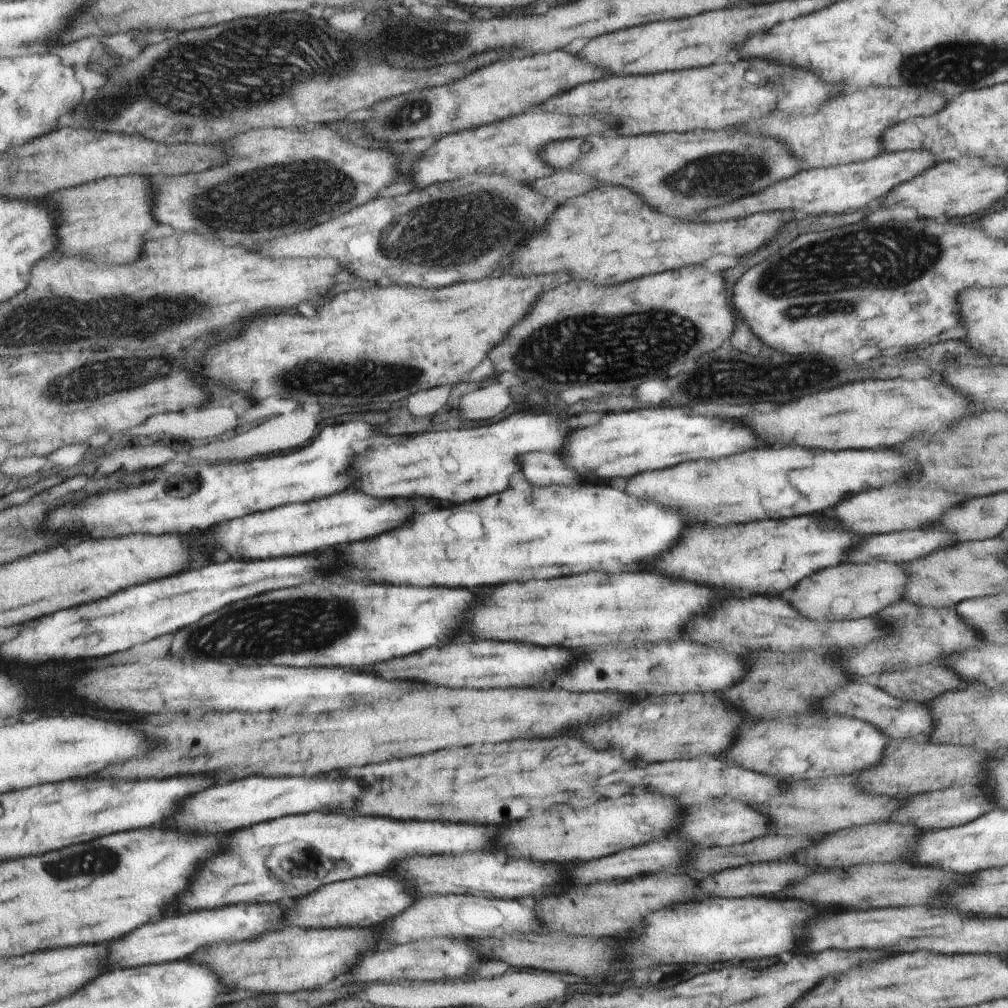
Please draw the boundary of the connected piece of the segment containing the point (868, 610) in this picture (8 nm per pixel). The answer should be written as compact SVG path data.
M841 564L835 568L823 568L823 572L815 572L815 576L807 576L801 582L801 602L799 602L799 586L791 588L787 594L787 602L807 620L847 620L847 618L863 618L871 616L885 608L889 602L899 600L899 592L905 586L905 576L899 572L897 564Z

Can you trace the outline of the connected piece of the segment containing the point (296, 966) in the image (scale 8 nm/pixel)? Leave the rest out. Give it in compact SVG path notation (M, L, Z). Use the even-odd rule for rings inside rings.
M285 928L267 932L247 942L225 942L217 946L203 946L187 962L207 964L227 982L231 990L245 992L297 992L309 990L327 982L333 982L337 976L347 972L357 958L375 946L375 930L363 928L337 928L337 930L301 930Z

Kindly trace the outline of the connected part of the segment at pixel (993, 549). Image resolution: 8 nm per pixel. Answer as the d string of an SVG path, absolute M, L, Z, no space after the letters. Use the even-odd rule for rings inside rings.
M999 538L983 540L983 542L961 542L949 548L935 550L923 558L915 558L913 562L901 564L901 570L907 574L907 588L901 596L903 600L917 606L955 606L965 598L977 598L987 594L997 594L1007 590L1007 568L1001 564L1001 556L1007 552L1007 544ZM913 580L913 590L911 590Z

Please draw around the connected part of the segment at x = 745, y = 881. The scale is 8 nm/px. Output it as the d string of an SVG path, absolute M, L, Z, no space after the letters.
M763 862L763 864L745 864L739 868L729 868L717 872L717 876L707 876L697 882L701 896L717 896L717 898L745 898L745 896L771 896L779 894L793 878L801 878L809 872L807 866L799 866L795 862Z

